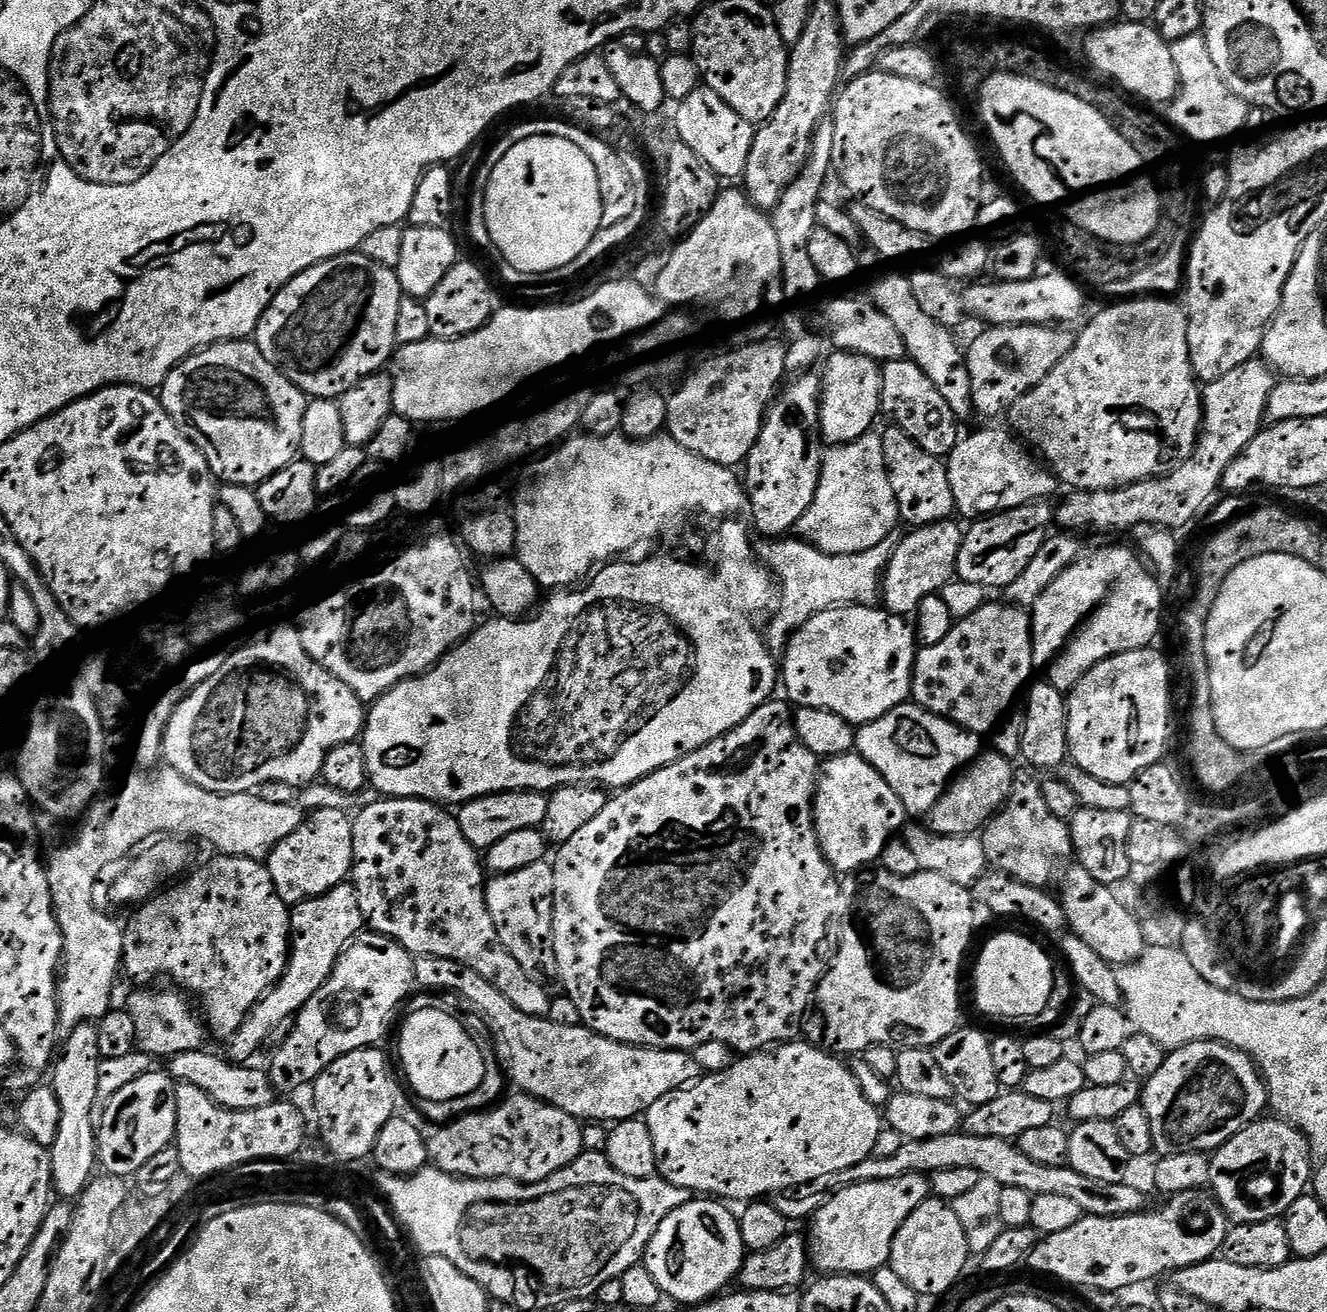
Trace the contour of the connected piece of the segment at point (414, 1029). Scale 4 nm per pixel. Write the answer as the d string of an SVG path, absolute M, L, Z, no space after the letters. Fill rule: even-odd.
M424 1008L404 1024L400 1032L400 1060L403 1075L412 1088L433 1105L467 1100L481 1091L488 1076L488 1064L471 1031L440 1008Z

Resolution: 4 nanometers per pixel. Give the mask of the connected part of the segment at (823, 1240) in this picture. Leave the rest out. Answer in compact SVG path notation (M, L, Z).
M911 1172L902 1178L849 1185L833 1200L826 1201L812 1220L814 1264L824 1274L867 1277L891 1261L892 1247L900 1228L930 1199L930 1180L927 1175Z

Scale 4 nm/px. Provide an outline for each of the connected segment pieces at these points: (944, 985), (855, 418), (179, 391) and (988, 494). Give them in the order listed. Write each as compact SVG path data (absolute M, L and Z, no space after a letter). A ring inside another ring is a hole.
M877 870L861 890L858 908L860 944L841 943L840 955L833 960L818 989L824 1036L833 1044L831 1047L837 1053L864 1054L879 1044L932 1050L943 1040L951 1041L962 1028L960 971L980 924L975 895L965 885L942 878L942 874L921 870L916 876L898 878Z
M833 351L827 357L828 374L822 378L820 431L829 445L849 444L873 431L876 415L881 415L880 397L884 394L884 373L875 360L857 352Z
M248 338L222 340L181 360L168 371L158 399L204 455L213 477L249 486L259 484L297 455L302 414L308 405L305 389L271 364Z
M1000 428L965 435L946 457L946 467L954 502L961 513L964 511L968 522L1023 504L1047 501L1058 489L1055 475L1011 431L1003 432Z

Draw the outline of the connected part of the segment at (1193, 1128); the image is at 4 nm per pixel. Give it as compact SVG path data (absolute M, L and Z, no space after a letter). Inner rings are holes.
M1196 1040L1169 1051L1162 1070L1147 1080L1142 1094L1142 1105L1152 1127L1154 1148L1160 1156L1195 1152L1211 1154L1242 1129L1261 1119L1267 1104L1270 1104L1270 1091L1255 1060L1219 1040Z

